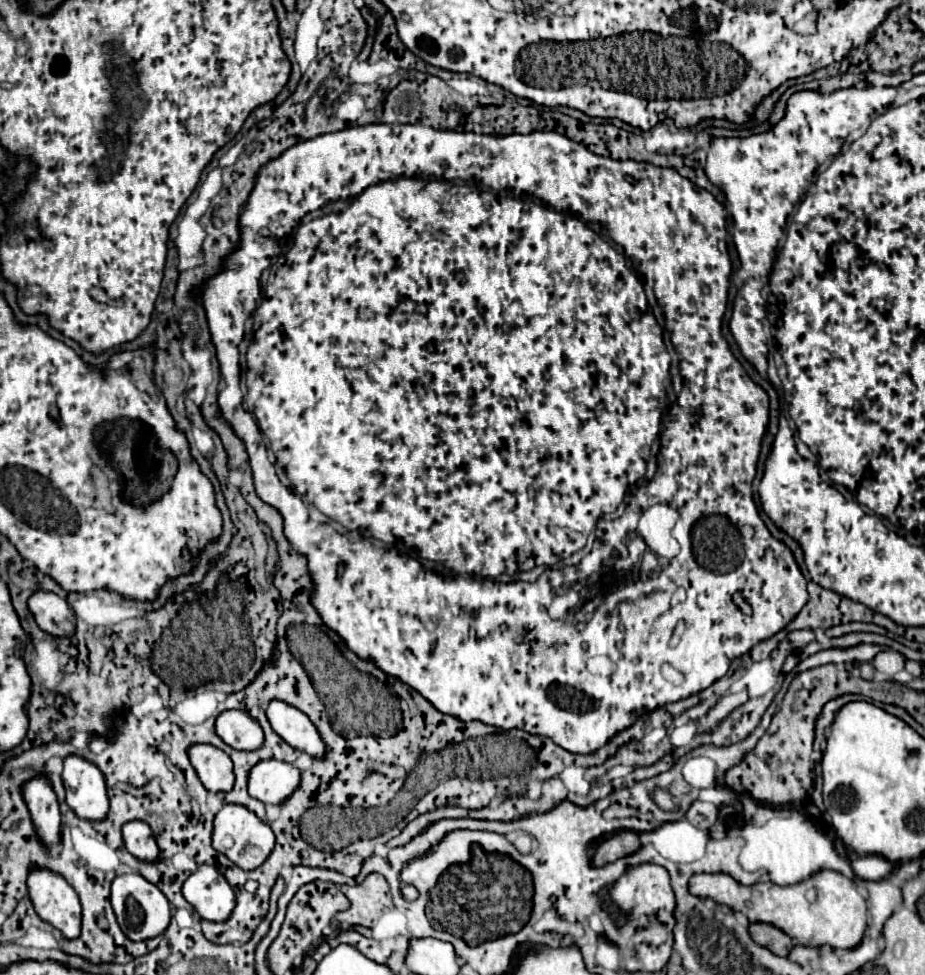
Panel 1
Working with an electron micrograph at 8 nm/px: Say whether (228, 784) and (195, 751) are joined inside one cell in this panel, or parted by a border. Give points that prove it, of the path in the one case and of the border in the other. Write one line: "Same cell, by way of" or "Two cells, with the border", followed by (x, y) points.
Same cell, by way of (216, 782)

